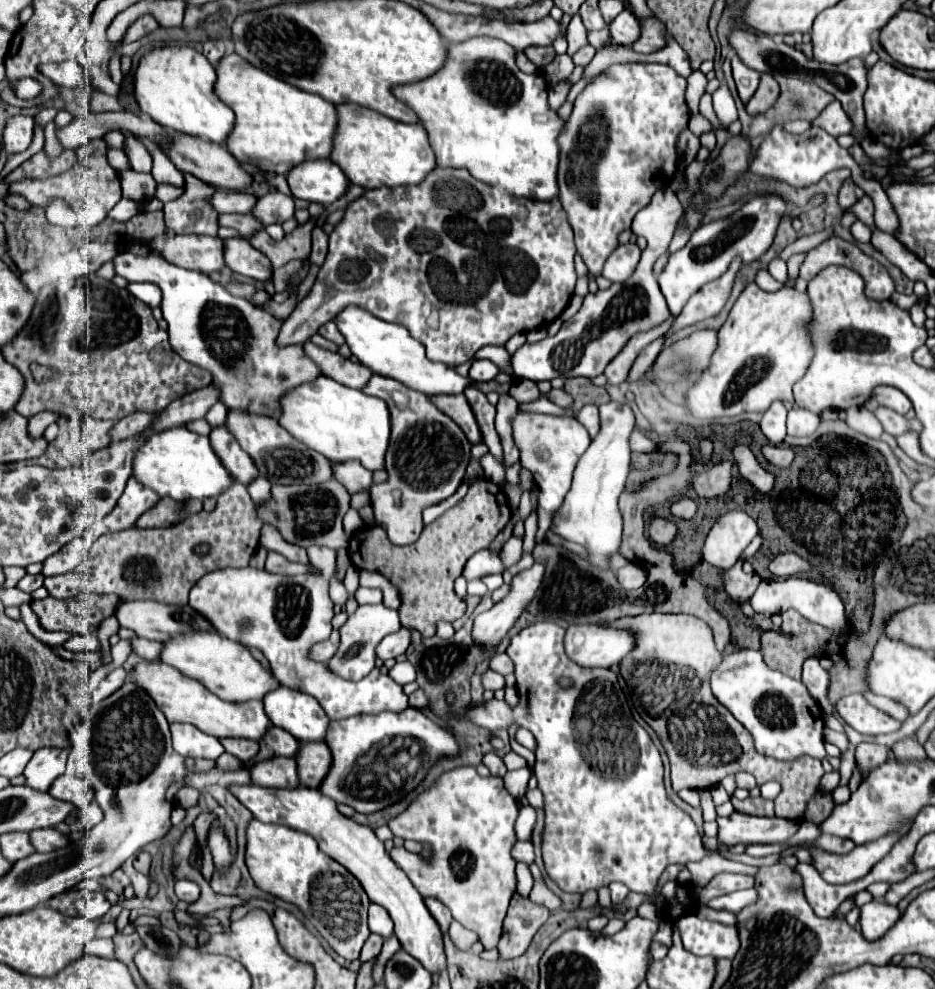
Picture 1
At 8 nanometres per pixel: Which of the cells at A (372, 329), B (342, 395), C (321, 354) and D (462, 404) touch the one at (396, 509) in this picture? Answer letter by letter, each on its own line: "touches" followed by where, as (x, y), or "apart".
A: touches (403, 384)
B: touches (389, 420)
C: touches (367, 382)
D: touches (453, 420)

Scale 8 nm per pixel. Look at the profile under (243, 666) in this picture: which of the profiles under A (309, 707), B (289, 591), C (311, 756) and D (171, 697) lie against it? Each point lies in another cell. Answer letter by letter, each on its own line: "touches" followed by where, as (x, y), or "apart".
A: touches (270, 692)
B: touches (229, 638)
C: apart
D: touches (207, 687)

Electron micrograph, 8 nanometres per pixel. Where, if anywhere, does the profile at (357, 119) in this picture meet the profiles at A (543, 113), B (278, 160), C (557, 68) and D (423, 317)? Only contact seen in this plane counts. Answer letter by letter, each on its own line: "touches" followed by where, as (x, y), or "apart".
A: touches (430, 142)
B: touches (336, 131)
C: apart
D: touches (403, 185)

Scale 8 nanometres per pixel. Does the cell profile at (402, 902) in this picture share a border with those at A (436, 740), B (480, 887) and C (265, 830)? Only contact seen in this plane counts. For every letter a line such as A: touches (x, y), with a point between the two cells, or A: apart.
A: touches (328, 796)
B: touches (406, 875)
C: touches (321, 850)

